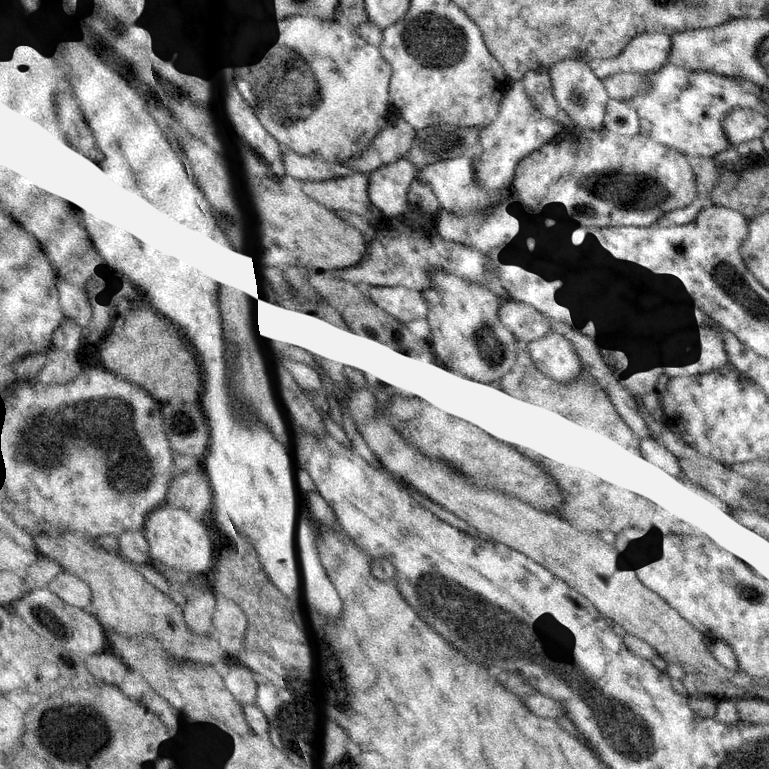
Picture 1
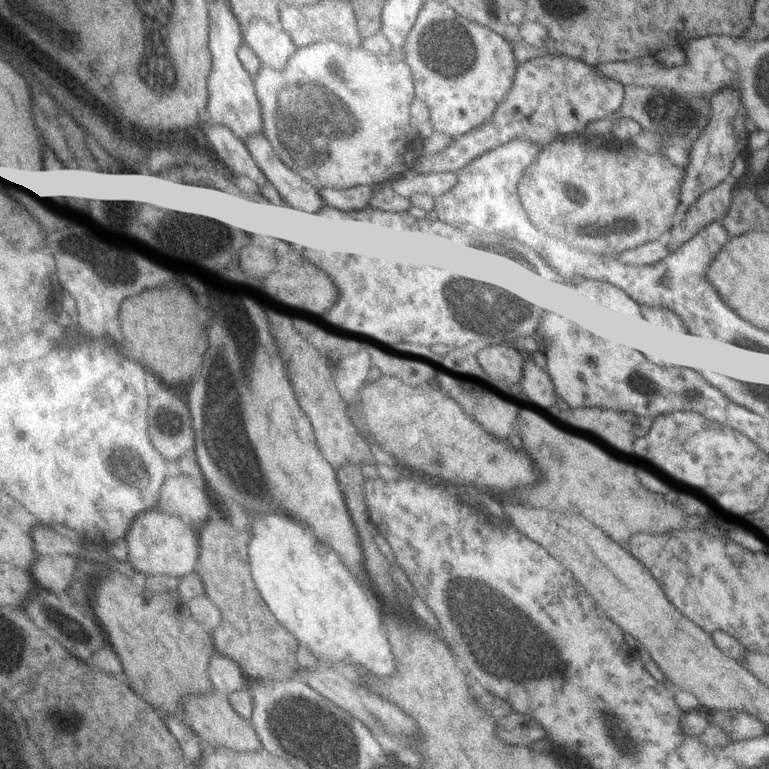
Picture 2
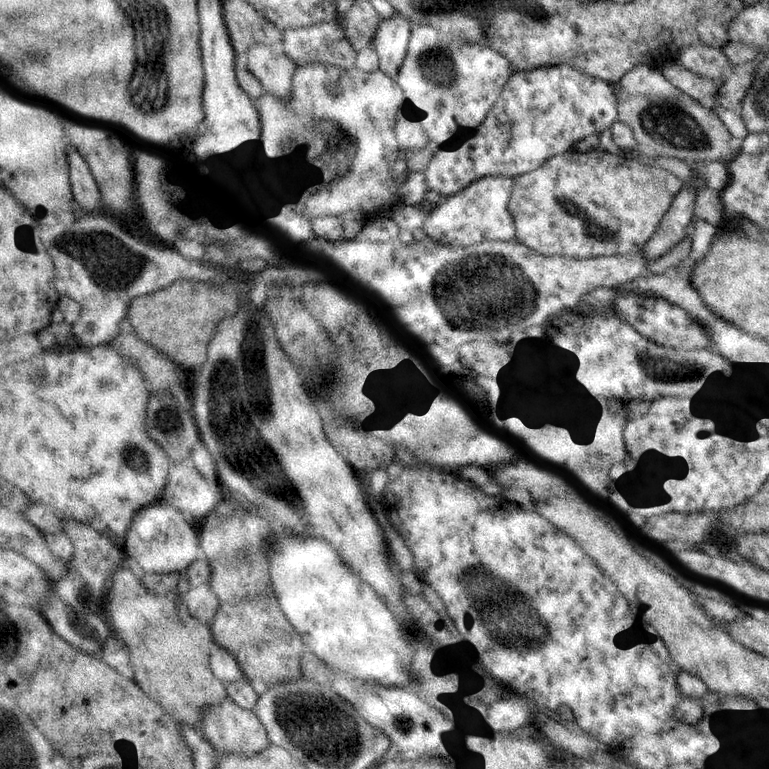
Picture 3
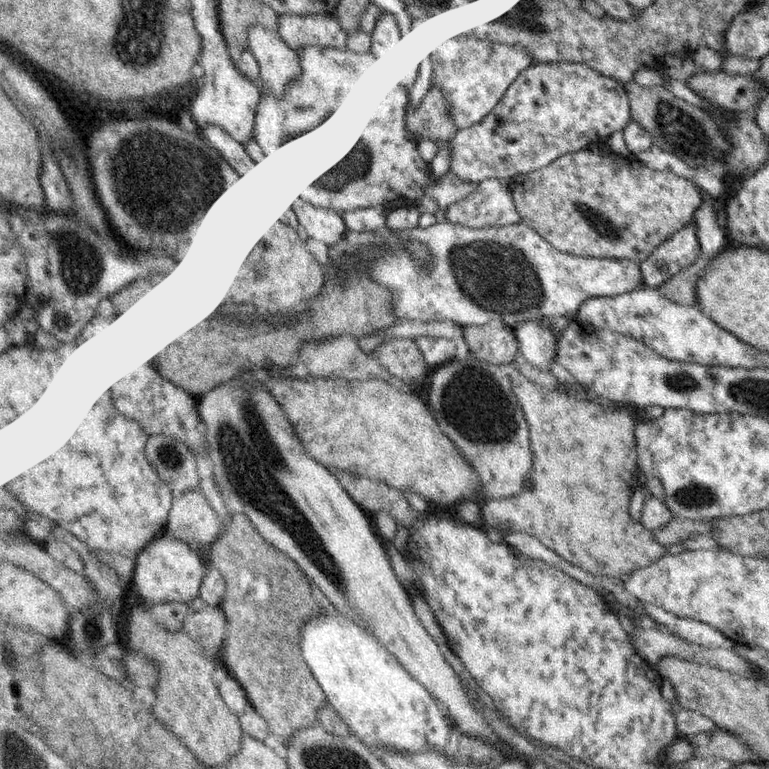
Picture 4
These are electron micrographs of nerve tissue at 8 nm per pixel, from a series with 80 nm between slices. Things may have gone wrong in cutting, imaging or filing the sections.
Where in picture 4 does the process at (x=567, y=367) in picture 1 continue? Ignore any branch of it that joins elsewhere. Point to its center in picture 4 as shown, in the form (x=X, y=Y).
(x=539, y=340)

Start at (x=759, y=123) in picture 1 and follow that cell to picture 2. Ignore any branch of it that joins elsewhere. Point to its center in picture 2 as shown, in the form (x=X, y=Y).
(x=711, y=155)

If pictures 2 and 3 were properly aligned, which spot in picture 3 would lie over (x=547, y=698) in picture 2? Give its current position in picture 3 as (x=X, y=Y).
(x=558, y=674)

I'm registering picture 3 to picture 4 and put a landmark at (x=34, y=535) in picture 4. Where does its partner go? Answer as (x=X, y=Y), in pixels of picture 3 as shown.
(x=24, y=513)

